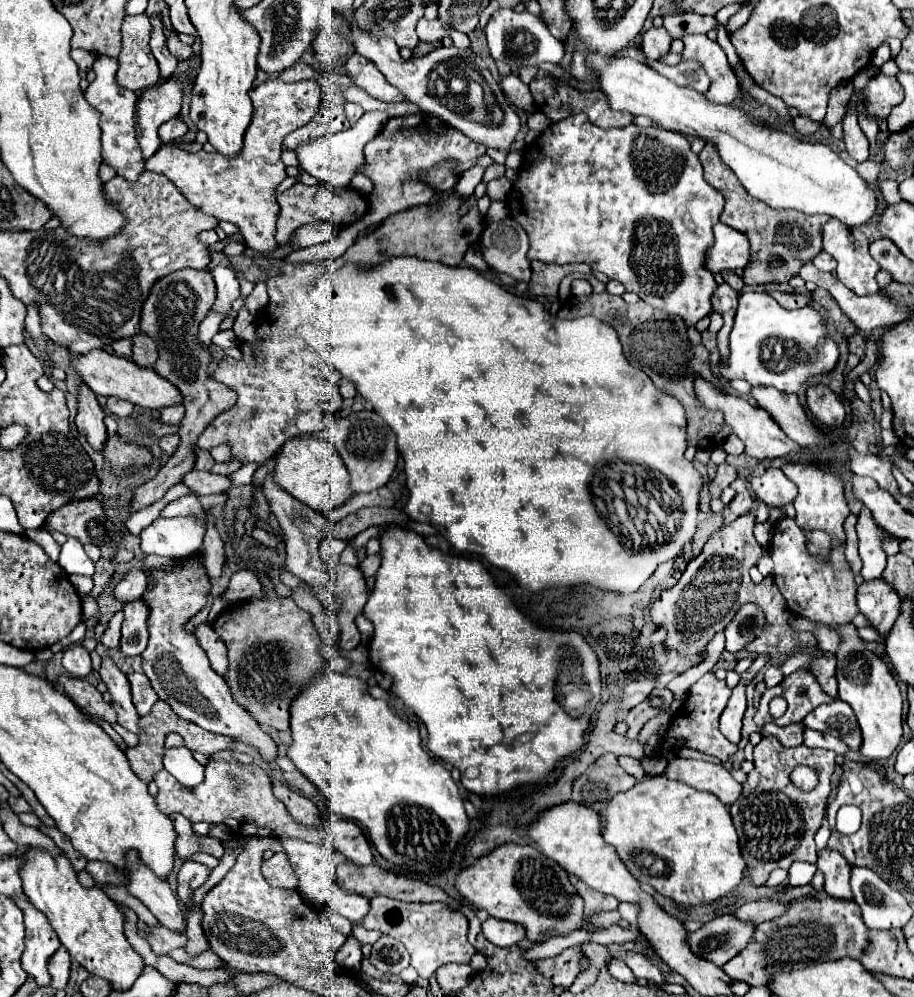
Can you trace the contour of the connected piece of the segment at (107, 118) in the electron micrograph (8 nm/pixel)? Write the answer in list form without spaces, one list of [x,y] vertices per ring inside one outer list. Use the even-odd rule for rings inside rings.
[[[98,55],[94,63],[96,79],[86,89],[86,101],[102,113],[102,163],[114,167],[116,175],[122,175],[126,181],[134,183],[138,181],[142,171],[146,171],[146,159],[142,159],[142,149],[138,147],[136,115],[134,115],[138,95],[118,85],[116,71],[118,71],[118,61],[114,57]]]

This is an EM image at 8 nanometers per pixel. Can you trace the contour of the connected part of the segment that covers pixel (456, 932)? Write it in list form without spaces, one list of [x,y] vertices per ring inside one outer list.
[[[374,897],[370,901],[370,911],[368,911],[366,919],[362,919],[360,925],[364,929],[376,929],[384,935],[400,939],[412,957],[410,965],[418,971],[418,975],[422,979],[430,979],[436,973],[436,969],[446,963],[470,963],[472,955],[476,953],[476,949],[466,939],[466,935],[468,935],[466,917],[462,913],[450,909],[446,903],[404,903],[404,901],[396,901],[396,899],[388,899],[388,897]]]

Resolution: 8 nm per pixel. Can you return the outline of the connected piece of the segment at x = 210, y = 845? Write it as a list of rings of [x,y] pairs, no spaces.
[[[175,813],[169,816],[170,821],[172,821],[174,829],[176,829],[176,853],[180,859],[188,859],[190,855],[198,853],[198,851],[206,851],[214,857],[220,859],[220,855],[224,855],[224,847],[220,841],[214,841],[212,837],[208,839],[200,839],[194,835],[192,831],[192,823],[182,817],[182,815]]]

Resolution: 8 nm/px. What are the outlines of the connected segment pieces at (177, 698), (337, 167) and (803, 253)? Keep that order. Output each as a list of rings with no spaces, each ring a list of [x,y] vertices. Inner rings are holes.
[[[200,553],[178,559],[170,567],[150,569],[150,589],[144,591],[142,599],[148,603],[148,633],[150,641],[142,653],[142,667],[150,679],[154,691],[162,701],[166,701],[176,715],[200,725],[202,729],[236,737],[246,745],[254,745],[262,761],[272,761],[276,757],[276,743],[268,733],[260,729],[254,717],[240,707],[232,695],[228,683],[210,667],[206,653],[194,639],[194,633],[186,631],[186,623],[200,613],[210,595],[210,579]]]
[[[370,111],[370,113],[364,113],[360,117],[360,121],[354,123],[348,131],[326,135],[326,137],[320,137],[316,141],[308,141],[308,143],[296,147],[300,169],[306,171],[306,173],[310,173],[312,177],[316,177],[322,183],[328,183],[330,187],[348,187],[350,179],[356,173],[356,167],[362,163],[362,149],[364,149],[364,145],[386,123],[388,123],[388,115],[386,113],[382,113],[382,111]]]
[[[710,143],[704,145],[698,157],[704,167],[704,179],[726,199],[720,221],[736,231],[742,231],[750,239],[750,263],[742,273],[744,285],[748,289],[754,289],[766,283],[790,283],[790,279],[798,277],[798,267],[802,267],[802,263],[812,263],[814,255],[822,251],[822,223],[828,223],[830,217],[772,209],[766,203],[750,197],[734,171],[726,167],[726,163],[722,163],[718,151],[714,151],[714,145]]]

